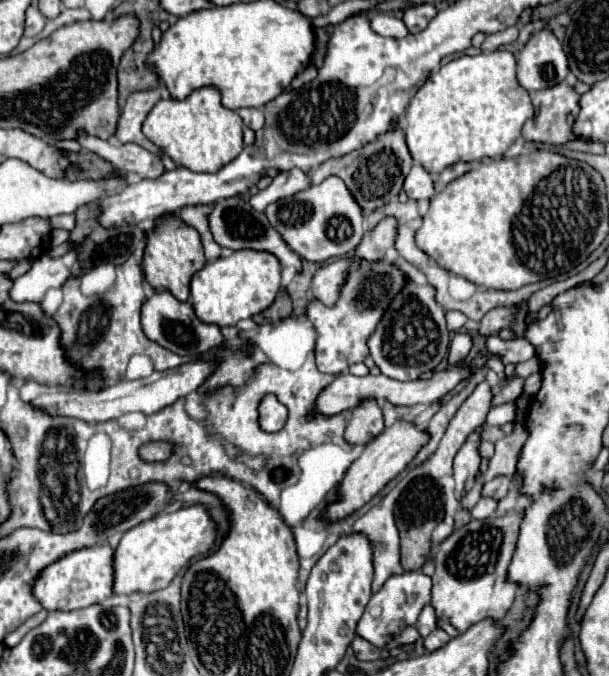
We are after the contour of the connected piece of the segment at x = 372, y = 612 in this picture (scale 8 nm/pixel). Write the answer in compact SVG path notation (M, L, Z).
M410 571L410 573L402 573L402 575L394 575L390 577L384 587L372 595L372 599L368 601L364 615L358 621L356 633L370 641L376 647L384 647L392 637L396 637L402 629L406 629L408 625L414 625L418 619L418 607L416 605L426 605L430 603L430 589L432 589L432 579L426 577L420 571Z

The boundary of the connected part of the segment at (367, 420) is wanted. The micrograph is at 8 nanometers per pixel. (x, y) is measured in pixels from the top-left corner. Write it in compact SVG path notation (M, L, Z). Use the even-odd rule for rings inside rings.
M364 399L354 407L350 415L350 423L346 427L346 441L352 445L368 443L382 431L384 431L382 409L378 407L376 399Z

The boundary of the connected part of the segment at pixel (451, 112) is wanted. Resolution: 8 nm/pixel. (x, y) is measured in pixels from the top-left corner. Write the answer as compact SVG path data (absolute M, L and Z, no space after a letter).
M506 49L480 53L476 57L458 57L438 71L432 71L424 85L412 97L406 109L406 143L412 159L428 173L438 175L458 161L480 161L484 157L502 157L520 137L524 123L534 115L528 91L516 81L516 59Z

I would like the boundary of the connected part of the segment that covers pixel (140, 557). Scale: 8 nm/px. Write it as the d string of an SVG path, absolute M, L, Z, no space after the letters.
M200 503L190 505L190 507L182 507L176 509L174 513L162 513L160 517L148 519L136 527L132 527L130 531L124 533L116 555L114 555L114 593L116 595L126 595L126 593L136 593L136 591L144 591L144 593L152 593L158 589L168 587L168 583L174 579L174 575L196 555L206 555L212 547L214 547L214 539L216 539L216 523L212 519L212 515L208 513L208 509Z

